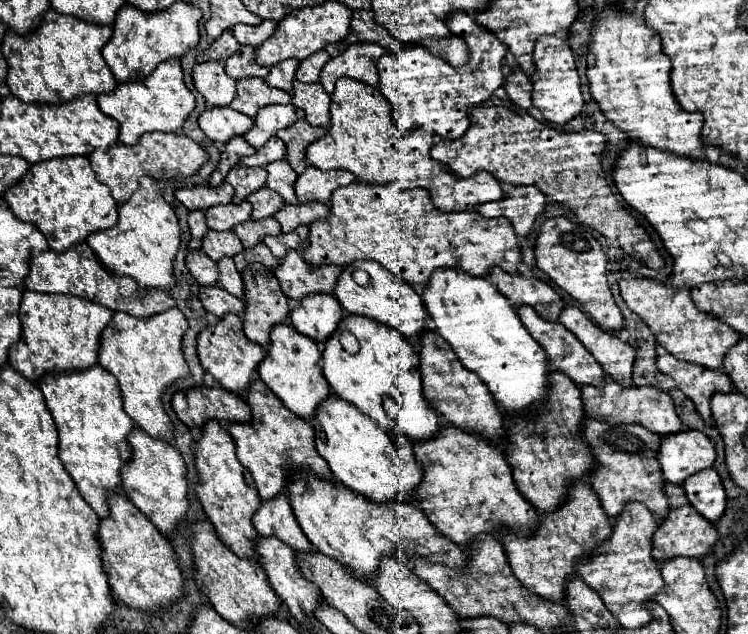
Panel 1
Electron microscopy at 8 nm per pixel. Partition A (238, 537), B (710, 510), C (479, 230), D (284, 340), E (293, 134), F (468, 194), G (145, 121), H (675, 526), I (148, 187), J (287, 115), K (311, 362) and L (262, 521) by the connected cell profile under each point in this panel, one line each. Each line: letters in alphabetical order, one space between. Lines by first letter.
A
B
C
D K
E
F
G
H
I
J
L

